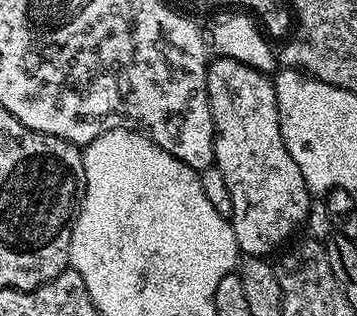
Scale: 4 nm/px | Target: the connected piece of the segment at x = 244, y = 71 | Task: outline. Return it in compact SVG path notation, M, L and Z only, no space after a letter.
M220 56L211 62L206 72L206 89L214 123L214 163L223 175L232 200L228 219L234 225L238 251L246 256L269 257L269 252L277 253L291 239L289 236L305 225L312 203L312 193L300 174L300 166L292 162L292 154L288 154L284 146L282 118L274 93L274 81L267 73L244 62Z

